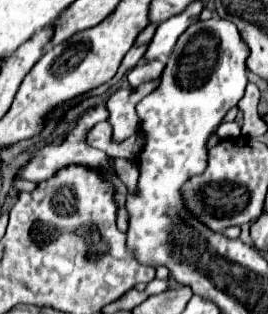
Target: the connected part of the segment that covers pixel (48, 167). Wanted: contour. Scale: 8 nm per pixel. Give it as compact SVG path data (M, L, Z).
M97 105L90 108L84 114L82 114L78 120L75 129L71 129L65 137L65 141L61 145L45 145L43 149L39 151L33 151L31 153L31 159L23 165L23 169L17 173L19 179L25 179L25 181L33 181L33 183L39 183L47 177L53 177L53 173L57 173L59 169L67 167L67 165L87 165L87 167L105 167L107 163L107 155L99 149L93 149L91 145L87 145L85 141L86 133L90 128L96 125L100 121L106 121L109 112L104 105Z

